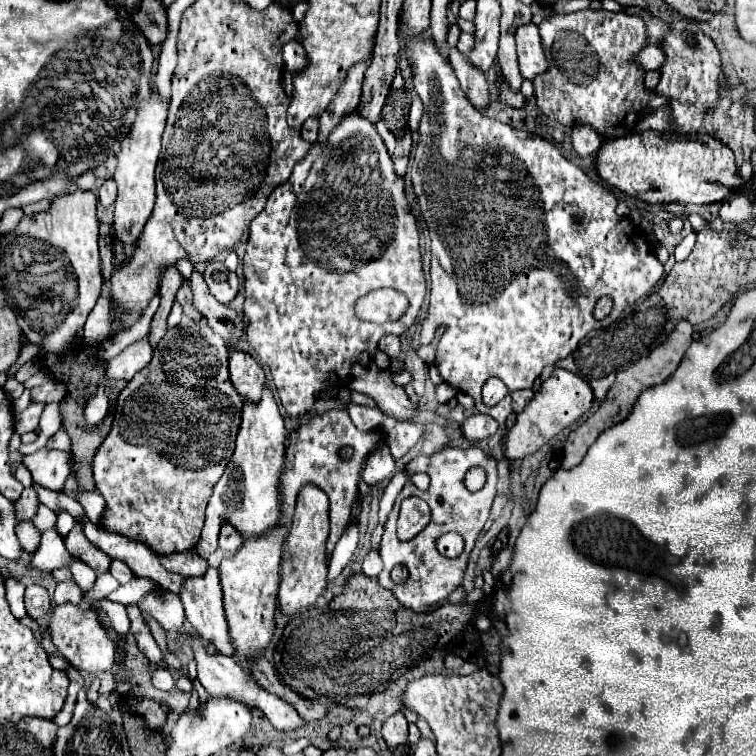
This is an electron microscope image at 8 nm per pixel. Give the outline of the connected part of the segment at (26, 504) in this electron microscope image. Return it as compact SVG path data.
M27 487L21 497L17 501L13 501L13 507L15 507L15 515L17 521L33 519L33 515L37 513L37 507L39 507L39 499L37 499L37 493L33 491L33 487Z

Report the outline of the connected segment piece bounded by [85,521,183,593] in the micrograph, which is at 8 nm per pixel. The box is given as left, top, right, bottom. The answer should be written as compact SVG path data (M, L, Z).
M85 521L85 537L97 545L103 553L107 553L111 559L121 559L125 563L129 563L129 567L133 571L137 571L137 575L149 577L161 585L165 585L165 589L181 589L183 577L169 573L167 569L161 567L159 563L159 555L155 551L151 551L145 543L133 541L121 533L113 533L107 531L99 525L93 525L91 521Z

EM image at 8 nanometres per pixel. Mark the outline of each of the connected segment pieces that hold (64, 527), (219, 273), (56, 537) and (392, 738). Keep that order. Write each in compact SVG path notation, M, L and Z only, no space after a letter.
M60 510L57 515L57 523L55 528L65 536L75 526L75 519L64 510Z
M209 261L205 273L203 273L209 291L213 293L213 297L221 303L229 303L237 297L239 293L239 277L237 273L227 271L227 267L221 261Z
M49 529L43 533L39 551L33 555L31 567L33 569L55 569L55 567L67 567L73 561L81 561L79 557L73 557L65 545L61 535L55 529Z
M403 711L393 713L385 725L383 725L383 737L387 741L389 747L399 747L403 749L403 745L407 743L407 717Z

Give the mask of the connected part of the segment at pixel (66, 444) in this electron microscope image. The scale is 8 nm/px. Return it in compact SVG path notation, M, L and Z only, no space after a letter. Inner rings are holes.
M59 429L49 441L47 441L49 449L61 449L61 451L71 451L71 439L65 433L65 429Z

